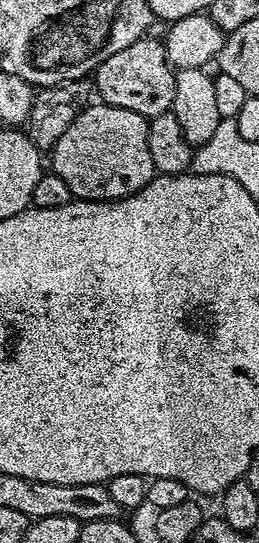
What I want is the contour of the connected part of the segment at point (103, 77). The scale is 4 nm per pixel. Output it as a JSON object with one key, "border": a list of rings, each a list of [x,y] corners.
{"border":[[[145,37],[134,41],[134,45],[126,45],[111,57],[106,57],[102,65],[96,68],[94,80],[100,90],[99,98],[109,107],[130,109],[150,120],[155,115],[171,111],[176,88],[176,71],[168,62],[168,54],[159,38]]]}

